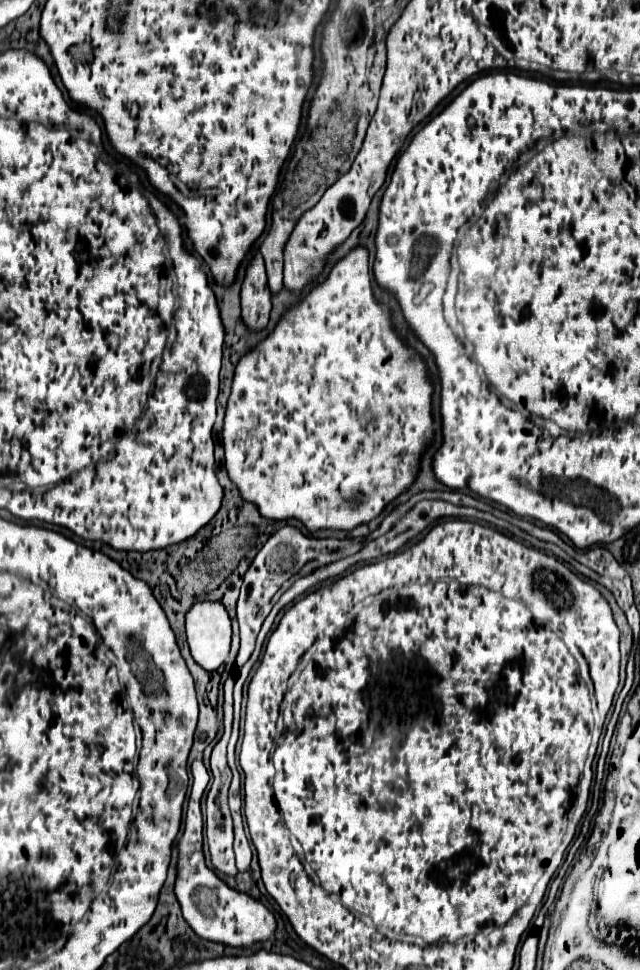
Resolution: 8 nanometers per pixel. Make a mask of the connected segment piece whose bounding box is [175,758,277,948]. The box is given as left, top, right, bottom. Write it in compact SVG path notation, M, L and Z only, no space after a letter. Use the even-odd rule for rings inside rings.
M197 758L191 764L191 774L193 774L193 786L191 786L189 808L187 808L187 818L185 818L185 832L179 842L179 866L177 866L177 882L175 882L175 894L181 904L183 918L205 940L221 942L233 948L251 948L253 944L265 942L275 934L277 930L275 916L257 898L245 892L239 892L235 888L229 888L213 870L207 868L203 842L201 842L203 840L201 798L209 784L209 774L201 758Z

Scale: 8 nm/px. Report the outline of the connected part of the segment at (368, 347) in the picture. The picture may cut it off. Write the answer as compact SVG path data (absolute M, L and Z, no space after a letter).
M355 248L335 264L335 268L331 270L331 274L323 284L313 286L313 290L299 306L285 312L285 316L275 326L269 338L257 344L255 350L245 354L237 364L231 396L227 402L225 422L223 422L223 448L225 448L225 466L229 478L241 490L243 500L253 502L265 518L275 518L275 520L297 518L311 532L321 528L353 530L357 524L365 524L373 520L393 498L397 498L415 480L419 470L419 456L433 438L431 394L433 394L433 386L431 380L427 378L427 368L423 360L411 348L403 346L403 342L391 328L389 312L373 298L371 278L369 278L369 252L365 248Z

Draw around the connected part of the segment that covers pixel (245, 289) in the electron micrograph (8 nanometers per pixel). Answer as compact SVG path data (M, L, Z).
M257 254L247 268L241 286L241 318L251 332L261 332L267 328L271 312L271 292L267 286L265 266L261 254Z

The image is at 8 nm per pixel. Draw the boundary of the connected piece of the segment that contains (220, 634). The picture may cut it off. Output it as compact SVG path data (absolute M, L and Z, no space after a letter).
M197 602L187 612L187 642L191 656L205 670L217 670L231 644L231 620L219 602Z

